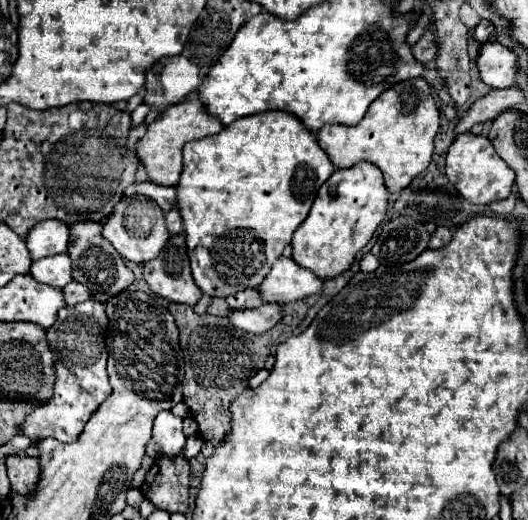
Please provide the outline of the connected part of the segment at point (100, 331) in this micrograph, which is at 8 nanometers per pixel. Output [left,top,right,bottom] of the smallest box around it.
[23,300,111,442]

